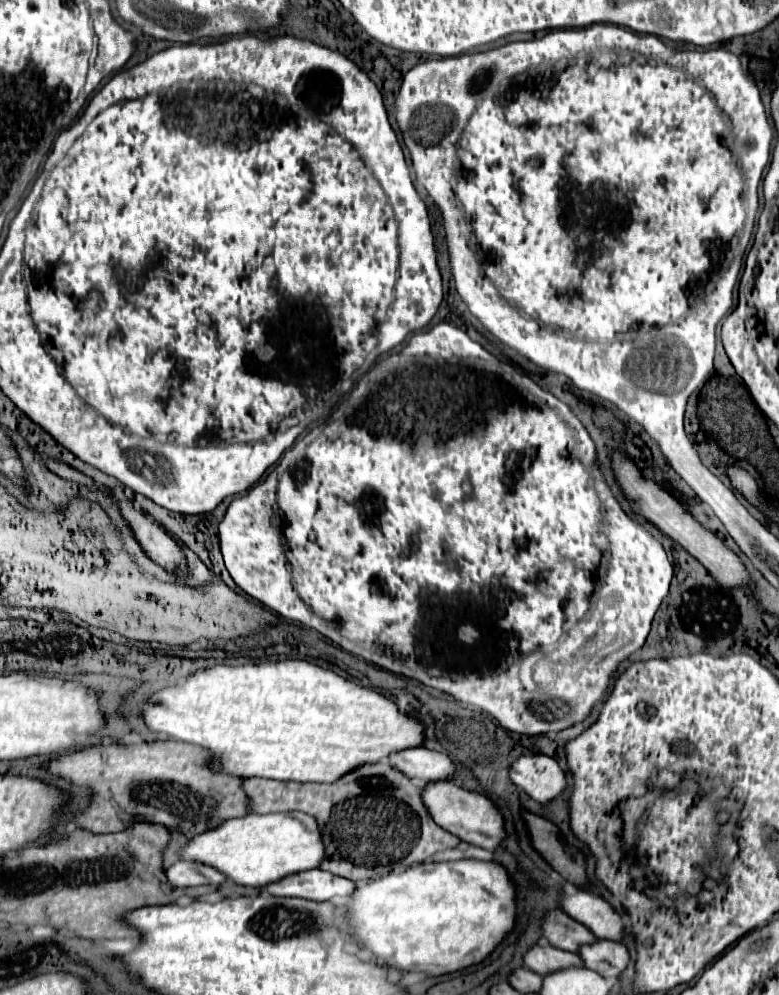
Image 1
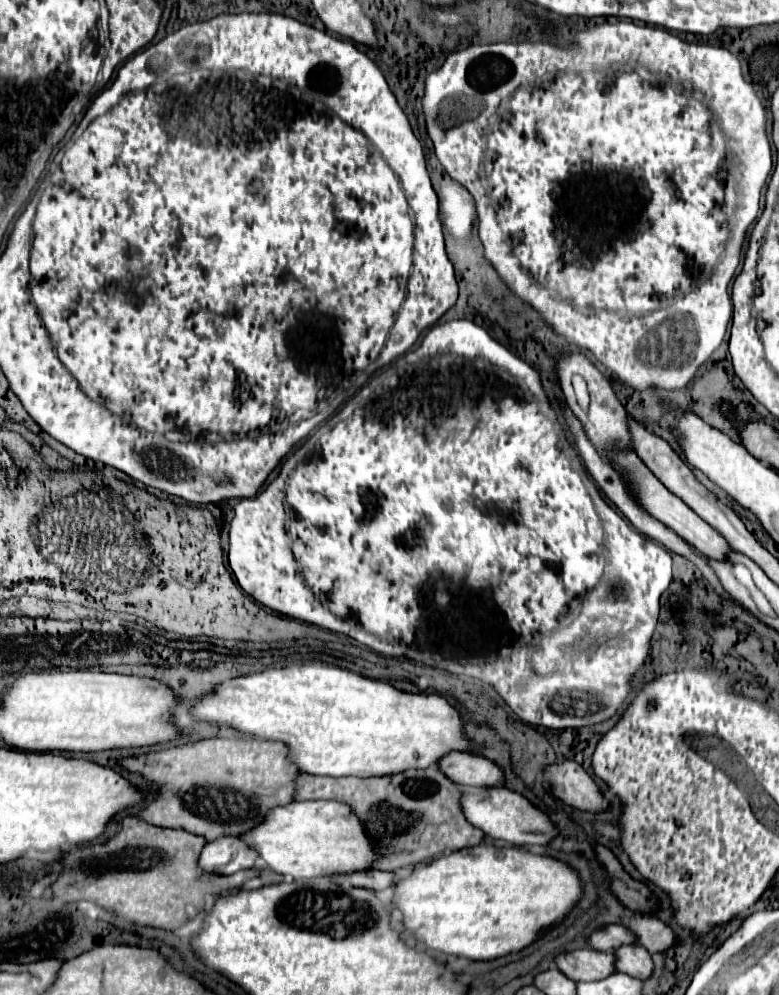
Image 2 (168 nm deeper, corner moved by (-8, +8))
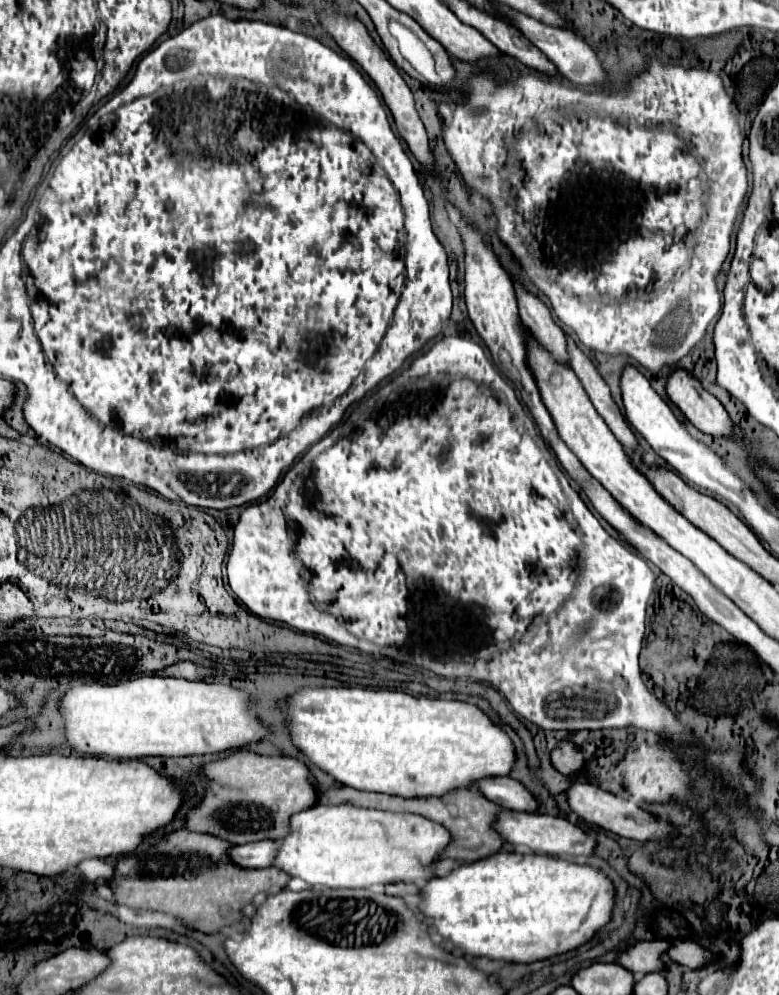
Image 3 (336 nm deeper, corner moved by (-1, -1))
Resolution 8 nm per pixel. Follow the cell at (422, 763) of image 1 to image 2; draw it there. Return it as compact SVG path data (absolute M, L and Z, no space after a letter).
M451 752L439 762L439 768L465 788L493 788L505 784L503 770L493 760L479 754Z

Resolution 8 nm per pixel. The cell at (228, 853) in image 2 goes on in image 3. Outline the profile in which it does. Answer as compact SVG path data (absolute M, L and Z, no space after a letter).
M258 841L236 845L228 851L228 857L234 865L242 869L264 869L274 861L274 849L278 849L276 841Z

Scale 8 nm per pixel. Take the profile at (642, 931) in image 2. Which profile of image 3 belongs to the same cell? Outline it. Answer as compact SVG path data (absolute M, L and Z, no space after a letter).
M678 939L678 941L672 941L672 947L666 951L666 957L672 959L672 961L676 961L676 963L682 965L682 967L698 969L698 967L702 967L708 959L712 959L712 953L710 953L710 951L704 951L704 949L698 947L694 941Z

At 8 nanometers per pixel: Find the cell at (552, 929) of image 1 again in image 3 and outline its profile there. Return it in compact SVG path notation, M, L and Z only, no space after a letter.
M660 939L660 941L636 941L630 947L626 947L622 953L618 953L616 963L626 967L628 971L632 971L634 977L642 977L642 975L652 973L652 971L662 971L662 965L664 965L662 953L666 953L668 947L670 947L670 941L664 941L664 939Z

